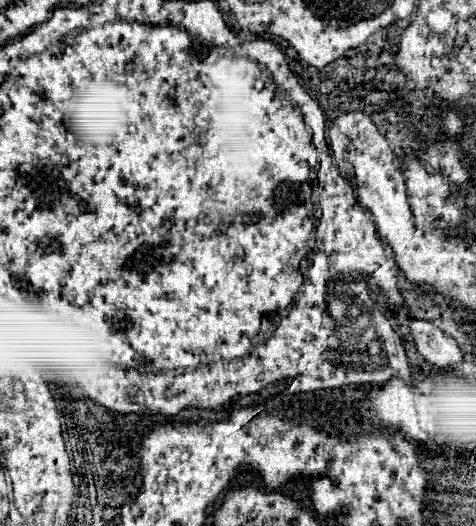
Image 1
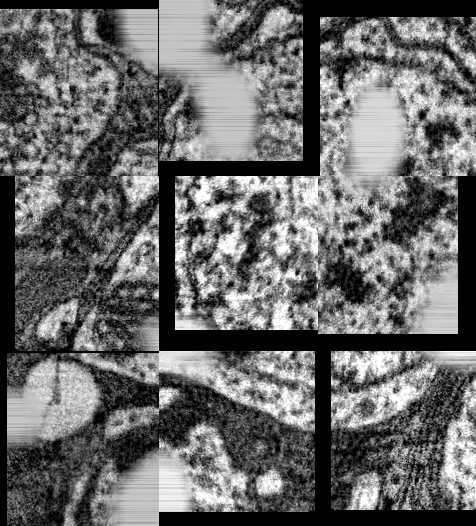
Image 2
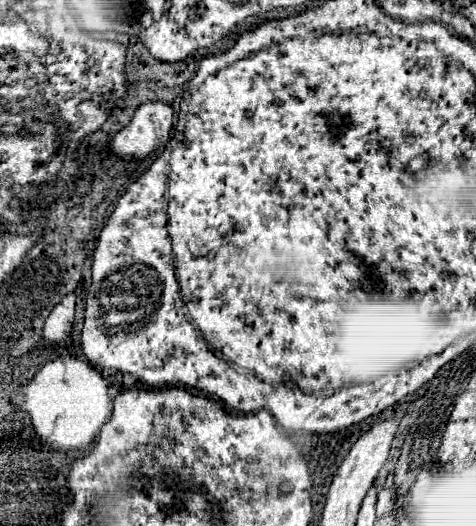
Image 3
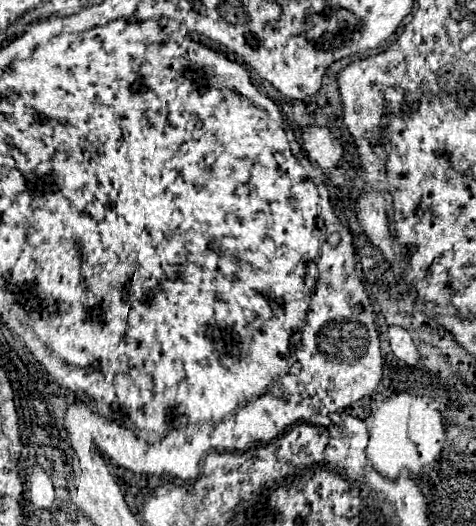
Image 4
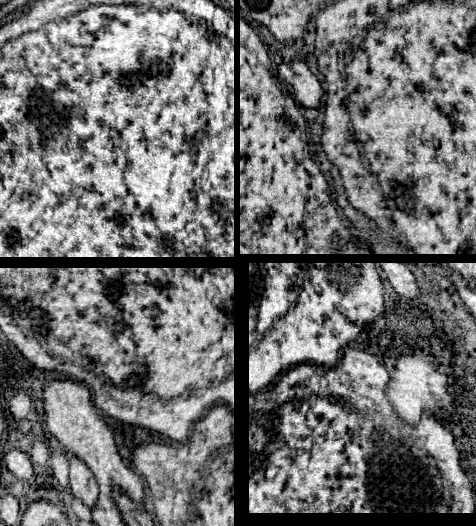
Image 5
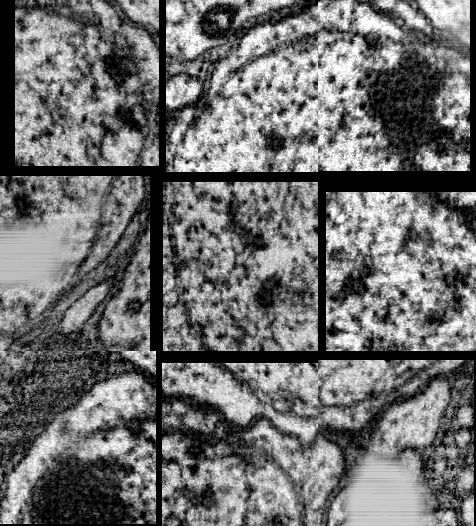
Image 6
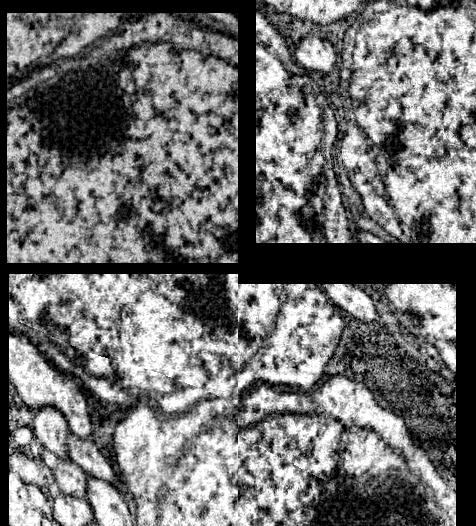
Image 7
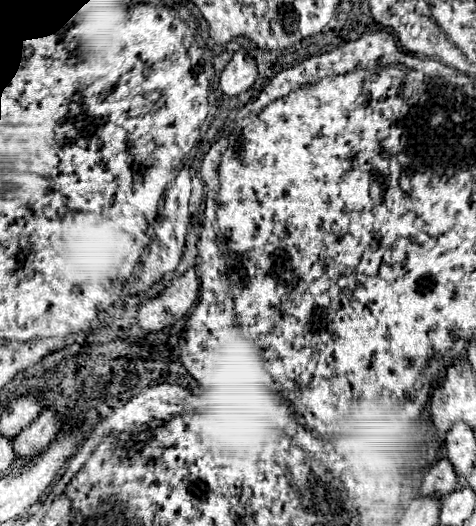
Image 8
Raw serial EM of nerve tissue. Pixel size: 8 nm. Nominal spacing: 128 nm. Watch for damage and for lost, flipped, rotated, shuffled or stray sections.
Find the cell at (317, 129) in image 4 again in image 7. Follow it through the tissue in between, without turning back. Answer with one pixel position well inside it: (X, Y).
(314, 52)

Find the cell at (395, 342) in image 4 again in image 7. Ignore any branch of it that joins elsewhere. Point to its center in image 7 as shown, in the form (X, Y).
(346, 297)

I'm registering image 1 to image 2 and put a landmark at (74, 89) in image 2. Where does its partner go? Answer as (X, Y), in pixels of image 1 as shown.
(419, 58)

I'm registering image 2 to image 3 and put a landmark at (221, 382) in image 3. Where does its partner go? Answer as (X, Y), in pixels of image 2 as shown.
(210, 376)

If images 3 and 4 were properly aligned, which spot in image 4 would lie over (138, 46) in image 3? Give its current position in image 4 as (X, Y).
(337, 81)

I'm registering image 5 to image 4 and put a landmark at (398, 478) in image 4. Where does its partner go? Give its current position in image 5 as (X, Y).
(417, 431)

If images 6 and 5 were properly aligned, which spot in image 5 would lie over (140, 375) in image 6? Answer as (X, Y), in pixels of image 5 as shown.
(338, 343)

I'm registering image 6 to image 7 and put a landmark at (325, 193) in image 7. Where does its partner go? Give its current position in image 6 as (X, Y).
(181, 229)

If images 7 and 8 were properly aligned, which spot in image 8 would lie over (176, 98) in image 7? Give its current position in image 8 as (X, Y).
(351, 118)

